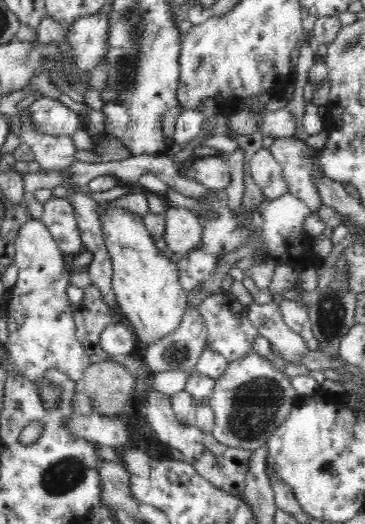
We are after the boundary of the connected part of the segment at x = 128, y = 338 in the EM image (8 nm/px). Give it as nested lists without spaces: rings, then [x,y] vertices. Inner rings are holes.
[[[117,322],[104,328],[100,336],[100,347],[110,357],[116,357],[136,353],[138,342],[128,324]]]

